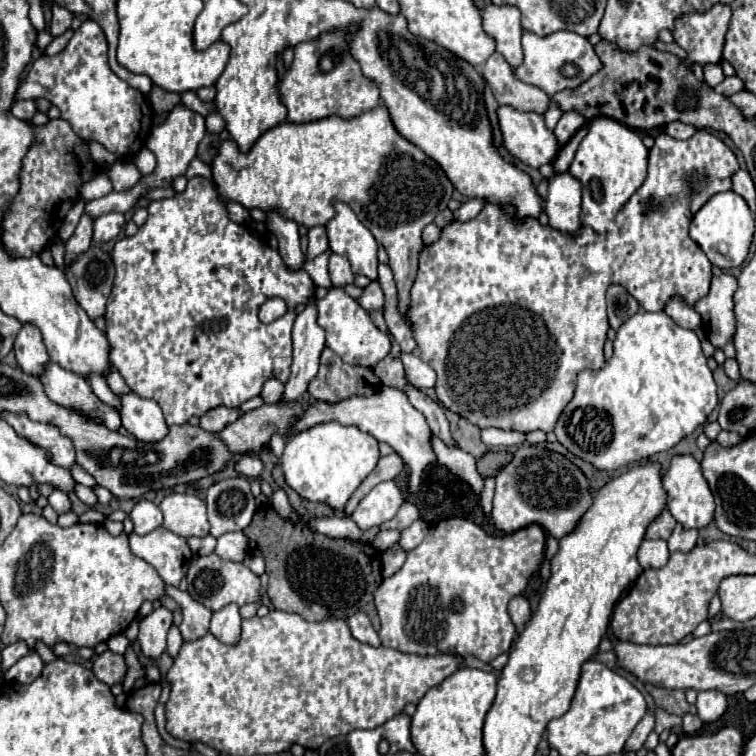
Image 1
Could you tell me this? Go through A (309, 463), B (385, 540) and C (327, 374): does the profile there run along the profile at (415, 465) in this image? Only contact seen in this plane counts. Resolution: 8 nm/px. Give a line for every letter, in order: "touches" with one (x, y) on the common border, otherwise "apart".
A: touches (341, 424)
B: apart
C: touches (350, 397)

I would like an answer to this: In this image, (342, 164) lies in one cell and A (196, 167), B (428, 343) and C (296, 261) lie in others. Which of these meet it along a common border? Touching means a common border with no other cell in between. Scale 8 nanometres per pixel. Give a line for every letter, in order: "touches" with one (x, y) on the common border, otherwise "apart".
A: touches (211, 173)
B: touches (412, 283)
C: touches (284, 216)

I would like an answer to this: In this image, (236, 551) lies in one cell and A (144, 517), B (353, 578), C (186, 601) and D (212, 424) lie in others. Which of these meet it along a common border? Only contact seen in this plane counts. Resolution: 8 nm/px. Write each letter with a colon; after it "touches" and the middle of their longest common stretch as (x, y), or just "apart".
A: apart
B: touches (247, 541)
C: apart
D: apart

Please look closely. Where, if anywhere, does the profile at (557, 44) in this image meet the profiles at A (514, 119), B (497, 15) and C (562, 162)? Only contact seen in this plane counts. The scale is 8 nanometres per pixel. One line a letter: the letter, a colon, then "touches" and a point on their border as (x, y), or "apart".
A: apart
B: touches (522, 51)
C: apart

